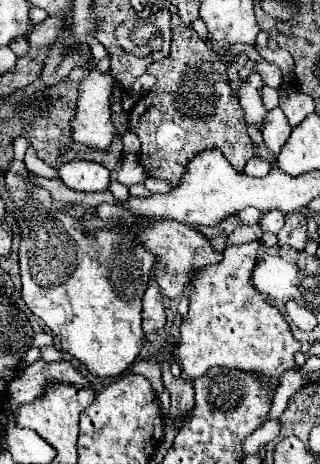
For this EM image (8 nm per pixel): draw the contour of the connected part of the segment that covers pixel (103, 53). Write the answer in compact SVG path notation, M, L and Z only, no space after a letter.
M91 33L87 35L87 43L89 44L92 56L95 61L100 61L104 58L110 58L109 52Z

